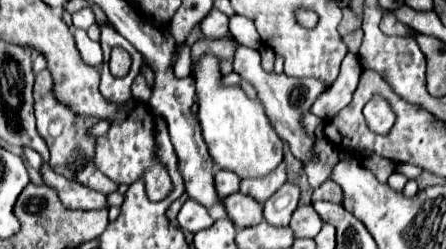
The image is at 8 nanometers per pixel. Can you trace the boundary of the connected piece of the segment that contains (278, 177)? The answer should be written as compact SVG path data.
M281 164L273 174L269 174L269 178L255 178L255 180L241 180L241 194L247 194L251 198L255 198L257 202L265 202L269 196L273 196L281 184L285 184L287 176L285 176L285 164Z

